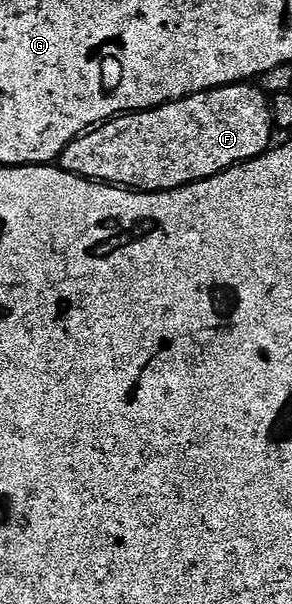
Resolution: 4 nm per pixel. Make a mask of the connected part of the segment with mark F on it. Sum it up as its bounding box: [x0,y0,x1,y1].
[57,82,272,192]

